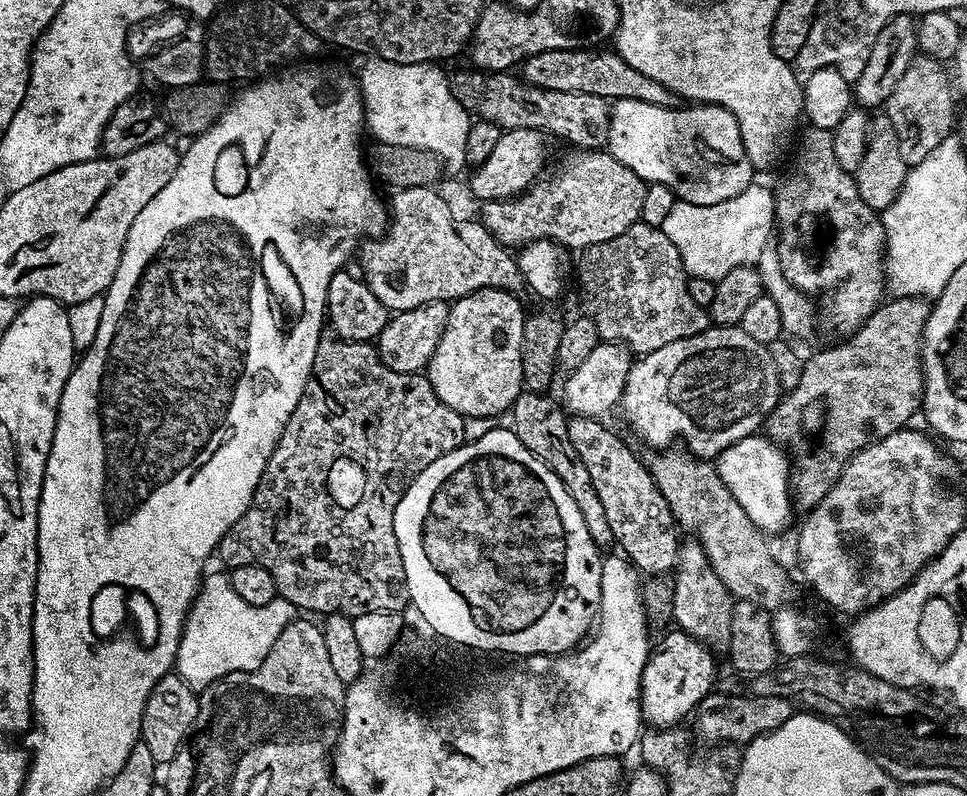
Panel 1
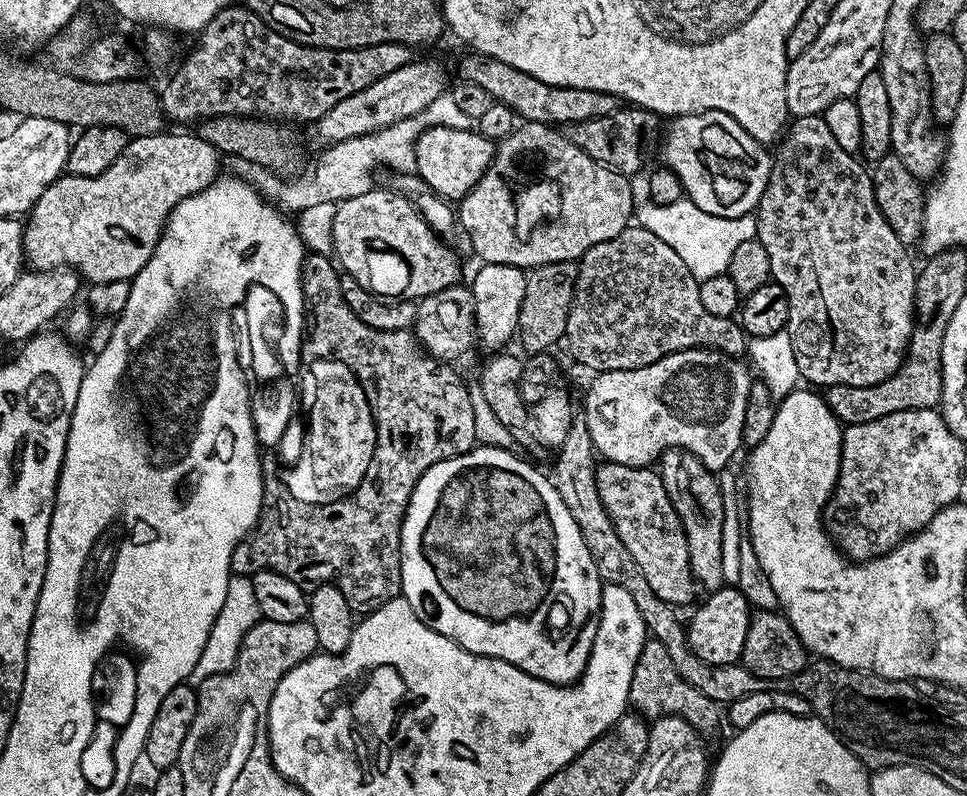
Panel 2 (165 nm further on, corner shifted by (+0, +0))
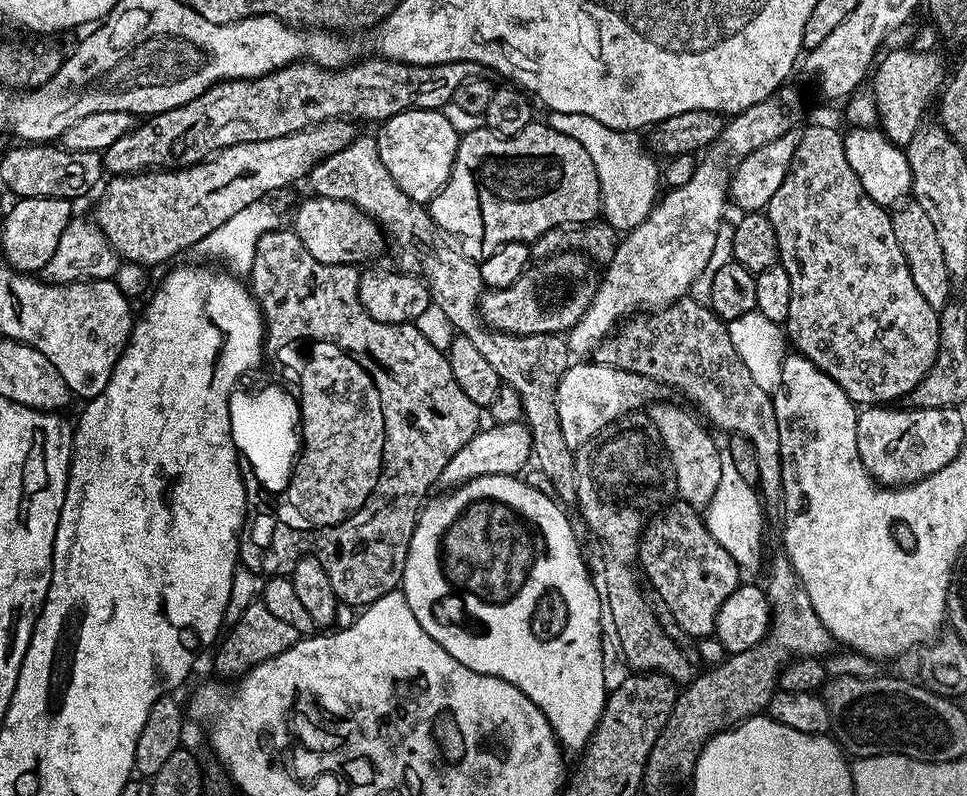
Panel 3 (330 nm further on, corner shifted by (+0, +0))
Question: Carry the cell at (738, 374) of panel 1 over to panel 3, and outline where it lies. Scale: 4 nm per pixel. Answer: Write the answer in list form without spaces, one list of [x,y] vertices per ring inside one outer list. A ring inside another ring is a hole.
[[[569,363],[556,387],[556,409],[558,422],[562,426],[562,438],[566,438],[569,448],[580,448],[607,424],[613,424],[619,416],[651,405],[657,399],[656,390],[657,382],[642,374],[627,372],[609,364]]]

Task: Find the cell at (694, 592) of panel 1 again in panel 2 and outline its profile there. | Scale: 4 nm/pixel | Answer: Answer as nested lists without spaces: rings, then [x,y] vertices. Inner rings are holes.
[[[667,448],[658,461],[658,471],[662,478],[662,486],[666,486],[666,494],[682,522],[682,530],[686,534],[686,550],[690,550],[690,570],[692,579],[701,589],[715,590],[724,584],[722,574],[722,522],[724,521],[724,503],[717,473],[706,467],[694,454],[684,448]]]

